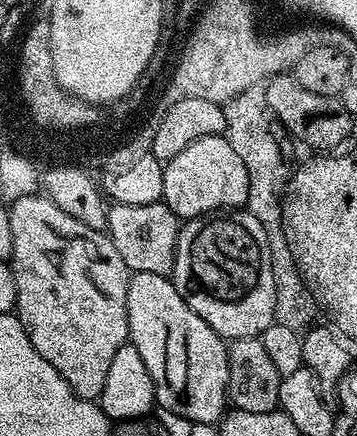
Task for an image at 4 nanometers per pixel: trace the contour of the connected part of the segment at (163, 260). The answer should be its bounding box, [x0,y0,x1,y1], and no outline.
[107,201,181,275]

